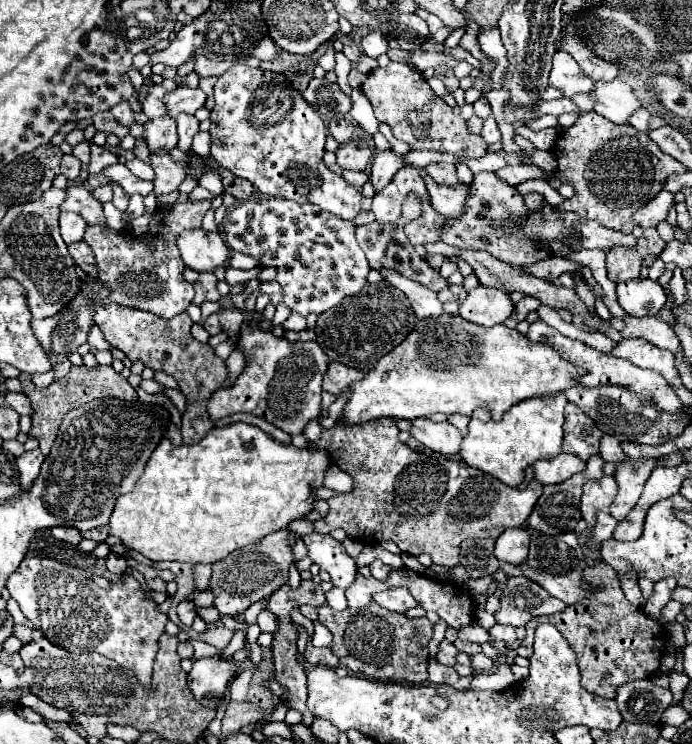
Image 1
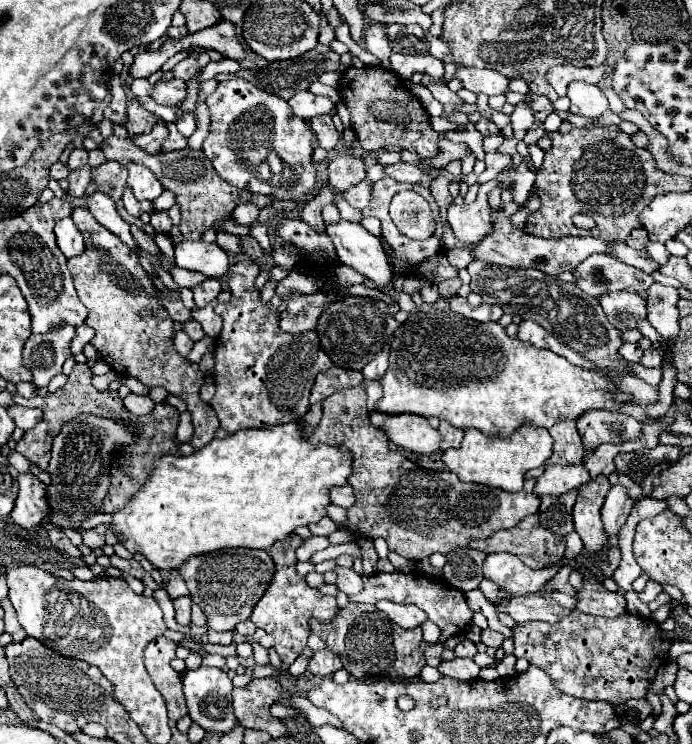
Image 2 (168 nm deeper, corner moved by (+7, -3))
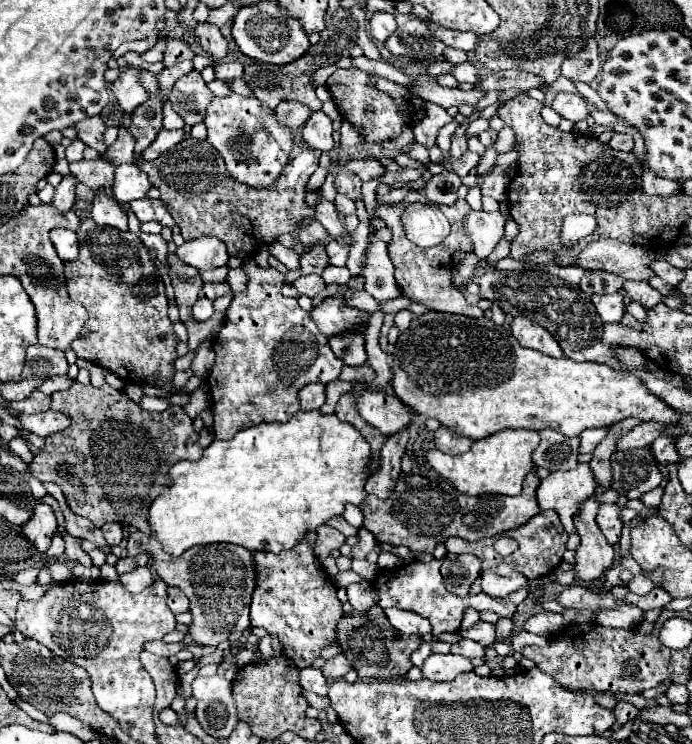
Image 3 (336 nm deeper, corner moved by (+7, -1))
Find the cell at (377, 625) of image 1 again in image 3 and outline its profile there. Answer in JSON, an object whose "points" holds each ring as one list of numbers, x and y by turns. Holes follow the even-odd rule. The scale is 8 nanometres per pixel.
{"points":[[372,606,368,612,348,612,340,618,336,630,336,642,342,648,342,654,352,662,360,678,392,678,404,676,412,668,410,654,422,644,418,634,400,634,392,628,380,606]]}

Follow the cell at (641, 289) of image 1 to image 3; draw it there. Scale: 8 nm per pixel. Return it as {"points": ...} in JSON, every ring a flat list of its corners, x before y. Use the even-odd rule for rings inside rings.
{"points":[[594,294,592,302,602,322,620,322,624,318,624,296,622,294]]}

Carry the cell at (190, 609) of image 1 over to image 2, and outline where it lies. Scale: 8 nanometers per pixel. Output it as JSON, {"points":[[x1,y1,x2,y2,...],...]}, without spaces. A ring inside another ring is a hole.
{"points":[[180,596,174,600,174,610,176,610,176,622,182,626,190,626,190,606,192,600,190,596]]}

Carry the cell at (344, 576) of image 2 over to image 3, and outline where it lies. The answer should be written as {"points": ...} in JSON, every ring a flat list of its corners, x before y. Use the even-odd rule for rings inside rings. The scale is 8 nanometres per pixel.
{"points":[[356,582,356,584,350,584,346,588,348,592,348,602,352,604,352,608,356,608,358,612,366,612,372,604,376,604,376,590,372,586,372,582]]}

